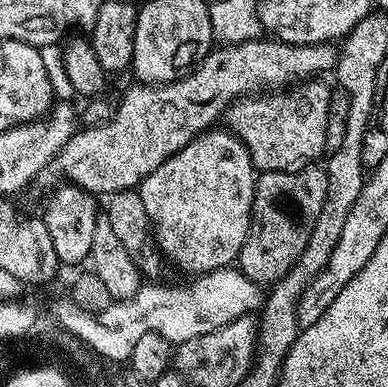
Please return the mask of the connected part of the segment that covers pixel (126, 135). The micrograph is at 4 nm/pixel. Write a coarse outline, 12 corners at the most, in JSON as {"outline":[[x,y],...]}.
{"outline":[[221,44],[77,128],[52,183],[136,189],[233,101],[331,74],[337,46]]}

